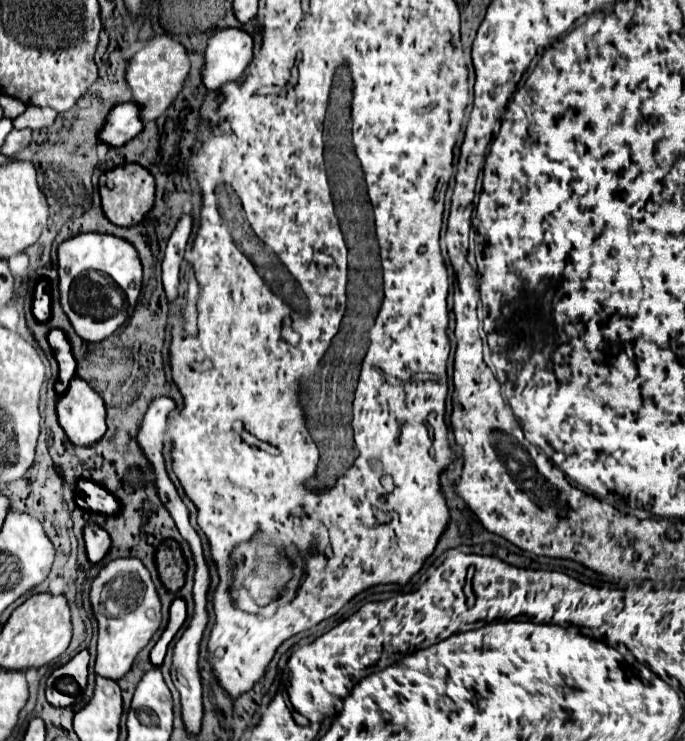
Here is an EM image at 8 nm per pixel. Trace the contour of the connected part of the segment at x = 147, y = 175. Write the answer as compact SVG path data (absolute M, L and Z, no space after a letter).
M123 164L99 178L99 194L105 216L115 226L131 226L143 222L147 212L151 212L151 204L155 204L155 180L149 170L141 164Z

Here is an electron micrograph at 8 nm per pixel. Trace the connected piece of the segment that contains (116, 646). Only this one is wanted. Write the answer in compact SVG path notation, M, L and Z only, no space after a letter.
M137 558L111 560L91 584L91 606L99 622L95 672L119 680L131 670L137 654L161 626L161 600L145 564Z

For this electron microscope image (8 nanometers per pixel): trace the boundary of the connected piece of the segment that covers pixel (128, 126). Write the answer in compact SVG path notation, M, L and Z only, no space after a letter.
M135 102L117 104L109 112L107 124L99 132L99 138L101 138L101 142L107 142L107 144L119 148L119 146L127 144L129 140L133 140L135 136L139 136L143 126L145 124L141 120L141 106L137 106Z

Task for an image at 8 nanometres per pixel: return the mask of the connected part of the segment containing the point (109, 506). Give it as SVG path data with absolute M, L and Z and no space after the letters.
M81 478L75 486L75 502L79 508L93 512L93 514L103 514L103 516L115 516L121 512L121 504L117 496L111 496L103 486Z

